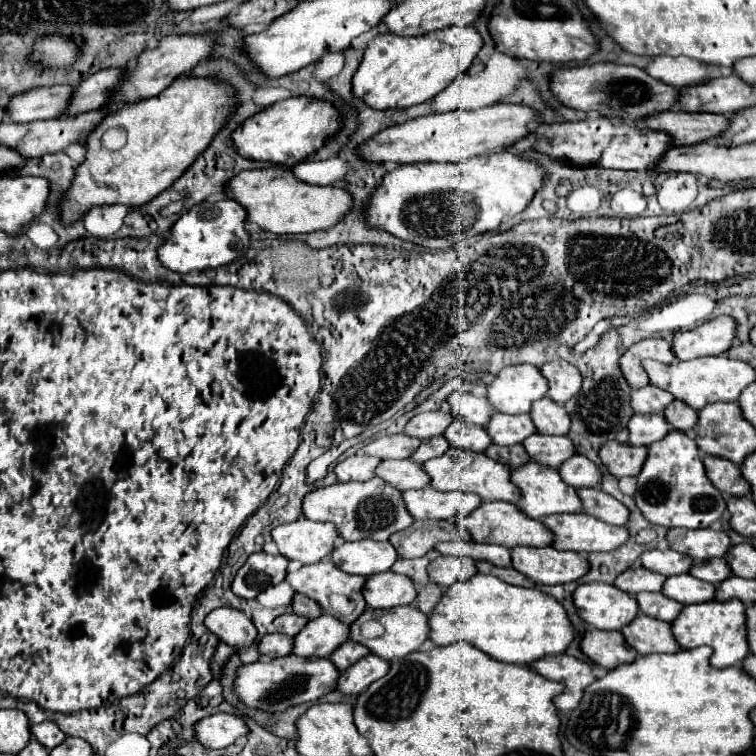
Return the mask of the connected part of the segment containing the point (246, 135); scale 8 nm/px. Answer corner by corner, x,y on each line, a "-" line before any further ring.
289,97
243,121
243,125
233,133
233,145
239,155
251,161
267,161
283,167
293,167
295,163
315,153
323,141
339,127
339,113
329,103
311,97

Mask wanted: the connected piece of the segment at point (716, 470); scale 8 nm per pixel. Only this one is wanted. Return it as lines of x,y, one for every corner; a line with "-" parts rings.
705,455
703,459
709,481
725,495
749,495
751,487
747,483
747,479
743,479
743,473
739,471
739,465
731,463
729,459
721,459
715,455

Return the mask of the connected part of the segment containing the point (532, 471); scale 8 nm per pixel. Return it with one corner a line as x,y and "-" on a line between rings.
529,461
527,465
513,471
511,481
521,489
521,495
523,495
519,509
527,513
531,519
543,519
555,513
579,513
583,509
583,503
577,491
571,485
567,485
561,479
559,471
553,467
545,467
545,465
539,465
537,461

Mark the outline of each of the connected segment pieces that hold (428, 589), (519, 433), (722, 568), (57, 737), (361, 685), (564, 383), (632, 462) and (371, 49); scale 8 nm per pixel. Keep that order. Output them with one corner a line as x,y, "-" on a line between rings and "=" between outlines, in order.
431,581
429,585
425,585
425,587
419,591
419,597
417,597
417,603
419,603
419,605
417,605
417,607
419,607
423,613
431,615
433,609
435,609
435,603
439,603
441,597
443,597
443,589
=
495,413
485,429
491,435
493,443
497,445
523,443
527,437
537,433
531,415
507,415
507,413
=
723,557
721,559
711,559
711,561
699,561
699,563
695,563
691,567
689,573
695,575
695,577
699,577
699,579
703,579
703,581
715,583
715,585
723,583
727,577
733,575
729,563
=
45,721
45,723
39,723
39,725
31,725
31,733
35,735
35,739
37,739
39,743
43,743
43,745
49,747
49,749
53,749
53,747
59,745
59,743
63,743
63,739
67,737
67,735
59,729
59,725
53,723
53,721
=
367,655
349,669
345,669
345,673
341,673
337,681
337,689
347,695
359,695
373,681
381,679
387,673
389,673
389,661
379,659
379,655
=
563,359
557,361
549,361
541,367
541,373
547,377
549,381
549,397
555,403
567,403
571,397
575,397
581,391
581,383
583,377
579,373
579,369
=
607,441
601,447
599,457
615,477
637,475
647,459
647,447
633,447
629,443
=
451,25
447,29
419,37
375,35
367,45
359,69
353,75
353,95
377,111
421,105
449,87
449,83
453,83
459,73
465,73
479,49
481,37
471,25

